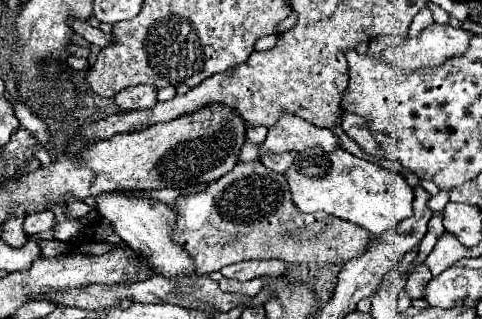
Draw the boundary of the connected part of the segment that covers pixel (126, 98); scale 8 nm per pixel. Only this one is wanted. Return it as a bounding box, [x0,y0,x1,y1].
[114,86,156,112]

